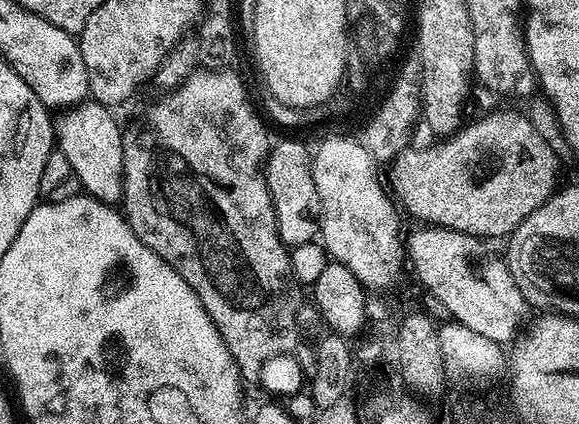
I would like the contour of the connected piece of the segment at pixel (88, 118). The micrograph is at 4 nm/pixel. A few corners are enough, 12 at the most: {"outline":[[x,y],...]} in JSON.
{"outline":[[85,99],[54,125],[80,188],[124,196],[124,135],[107,105]]}

